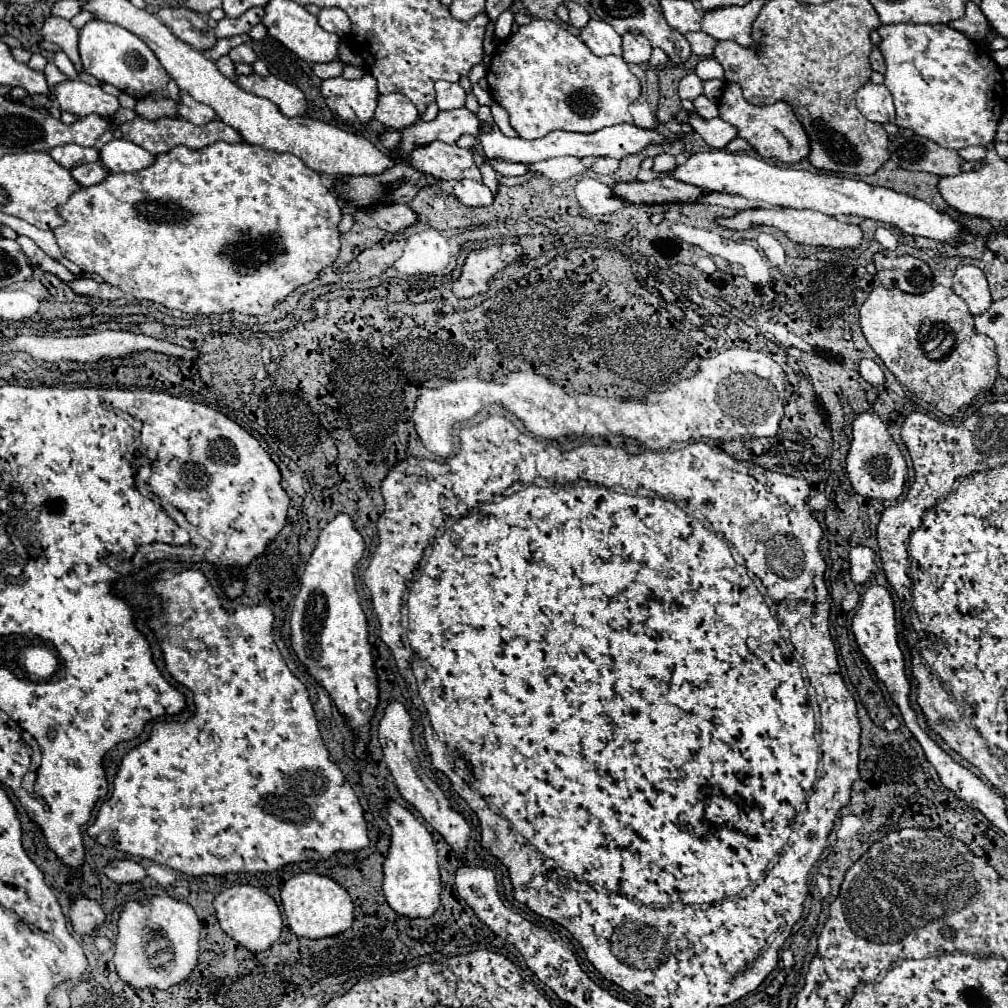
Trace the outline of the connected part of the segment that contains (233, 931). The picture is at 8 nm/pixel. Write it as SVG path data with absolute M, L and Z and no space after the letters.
M236 884L222 894L214 898L214 910L218 916L218 922L222 930L232 936L236 942L240 942L250 952L262 952L270 948L282 932L282 914L272 896L268 896L264 890L250 886L250 884Z

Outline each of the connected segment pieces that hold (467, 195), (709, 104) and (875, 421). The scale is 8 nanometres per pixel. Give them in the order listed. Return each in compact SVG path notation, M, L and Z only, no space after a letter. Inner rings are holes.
M458 180L456 186L454 186L454 196L462 204L472 206L472 208L488 206L494 200L490 188L484 186L482 182L474 182L474 180Z
M698 96L698 98L694 100L694 108L696 108L696 112L698 112L702 118L716 118L716 116L718 116L718 106L716 106L716 102L708 100L706 96Z
M872 410L862 412L852 424L852 444L850 444L850 452L846 456L846 472L848 472L848 478L850 478L856 494L860 494L864 498L896 500L904 490L904 482L908 476L906 460L904 460L898 444L892 440L886 424Z

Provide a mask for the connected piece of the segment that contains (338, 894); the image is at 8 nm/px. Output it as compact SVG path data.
M302 872L292 876L280 890L282 896L282 908L288 918L288 926L294 934L304 938L324 938L334 936L352 926L354 920L354 904L350 894L330 876L314 874L314 872Z

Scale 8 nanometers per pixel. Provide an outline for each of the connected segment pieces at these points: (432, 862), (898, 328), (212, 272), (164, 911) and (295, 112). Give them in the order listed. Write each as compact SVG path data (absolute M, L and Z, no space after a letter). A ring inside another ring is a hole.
M388 800L388 824L392 828L390 850L382 864L384 868L384 896L396 914L408 918L430 918L440 906L440 872L438 854L426 826L402 804Z
M934 282L932 288L930 288L930 292L922 292L922 294L918 294L918 296L914 296L914 294L908 294L908 292L898 292L898 288L888 290L888 288L884 288L884 286L878 286L878 288L874 288L874 290L870 292L870 296L866 298L866 302L864 302L862 308L860 308L860 324L862 324L862 332L864 332L866 340L868 340L868 344L870 344L872 350L882 358L882 362L886 364L886 368L888 368L910 392L914 392L916 396L920 396L920 398L926 400L928 404L936 406L936 408L938 408L940 412L944 412L946 416L956 414L956 412L958 412L964 404L968 404L978 392L990 390L990 388L994 386L994 380L996 380L996 376L998 376L998 356L996 356L994 340L990 340L988 336L976 332L974 320L972 320L970 310L966 308L966 302L964 302L952 288L946 288L946 286L938 284L938 282Z
M216 142L206 146L204 150L188 150L184 146L176 146L166 154L158 154L156 162L150 168L130 174L110 174L104 182L80 188L72 198L58 208L60 216L66 220L64 226L54 228L56 242L62 250L62 256L78 264L84 272L94 272L104 278L104 282L122 288L132 294L136 300L160 302L166 308L176 308L186 314L222 314L222 312L240 312L240 314L268 314L274 304L282 302L292 290L302 284L310 284L318 278L320 270L330 266L340 252L340 230L338 224L342 220L342 208L336 194L326 188L320 180L320 174L310 170L298 156L294 154L278 154L254 144L228 144Z
M148 896L144 900L126 902L118 918L118 936L114 946L114 966L118 976L128 982L132 988L158 988L166 990L178 982L184 982L198 960L198 938L200 938L200 920L194 908L188 902L176 900L172 896Z
M250 74L250 76L238 76L236 84L238 84L238 88L242 88L250 94L270 100L288 118L302 116L306 112L304 94L296 86L292 86L280 78L274 78L270 74L268 76Z

